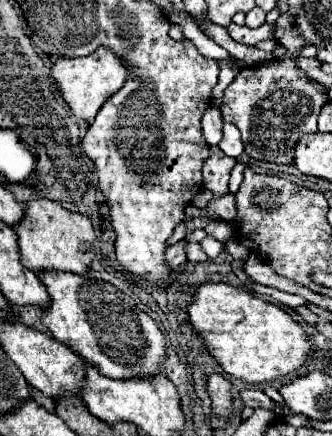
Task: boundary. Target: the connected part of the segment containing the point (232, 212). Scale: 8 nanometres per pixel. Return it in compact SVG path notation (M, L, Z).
M225 194L219 198L213 198L209 204L209 212L219 214L225 222L233 222L237 218L237 208L235 208L235 196Z

